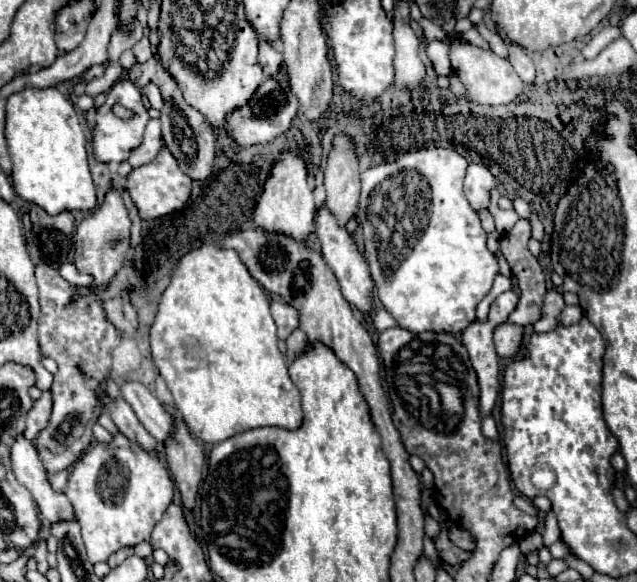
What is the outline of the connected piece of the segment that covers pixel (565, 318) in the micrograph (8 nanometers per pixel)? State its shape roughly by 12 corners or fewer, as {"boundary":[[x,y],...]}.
{"boundary":[[567,305],[561,312],[559,324],[575,324],[583,312],[579,306]]}

